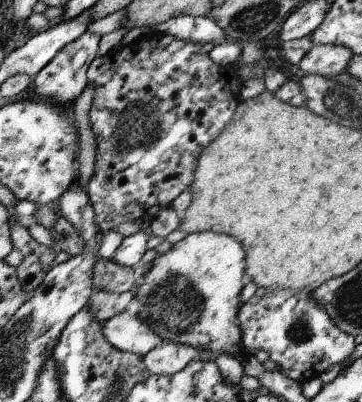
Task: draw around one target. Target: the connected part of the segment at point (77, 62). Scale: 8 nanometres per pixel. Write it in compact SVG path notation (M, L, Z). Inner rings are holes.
M83 33L77 40L73 40L71 44L67 44L61 52L58 52L46 67L43 67L41 71L32 77L33 84L35 84L35 98L53 102L53 104L59 106L64 106L66 102L76 101L88 84L86 72L91 61L97 56L101 37Z

